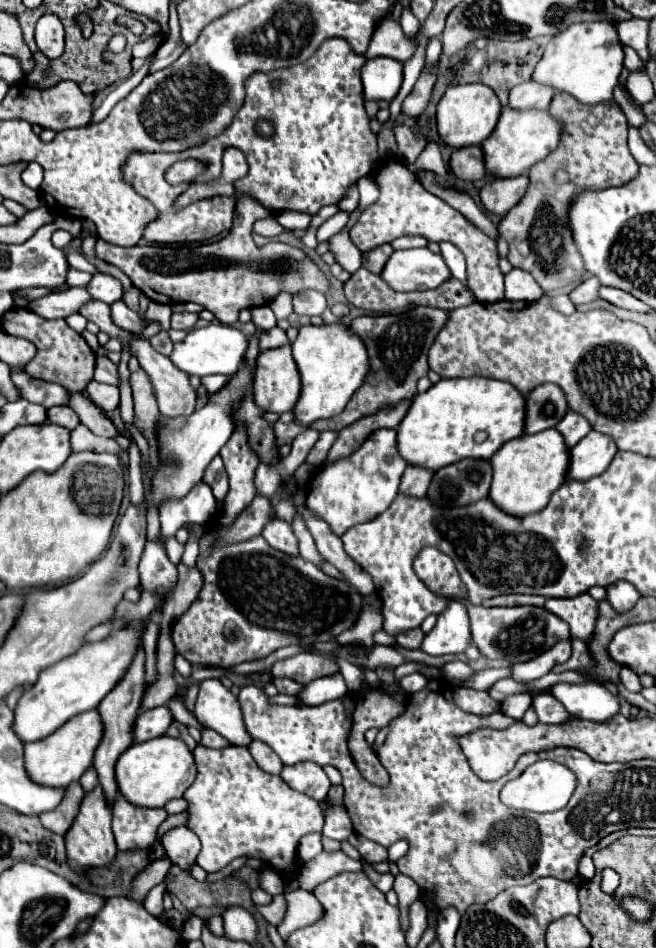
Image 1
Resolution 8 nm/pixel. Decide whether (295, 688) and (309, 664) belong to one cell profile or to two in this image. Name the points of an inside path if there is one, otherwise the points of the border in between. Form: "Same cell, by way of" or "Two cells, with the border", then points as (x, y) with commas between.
Two cells, with the border (272, 675), (290, 678), (291, 680), (294, 680), (298, 683), (305, 684)

